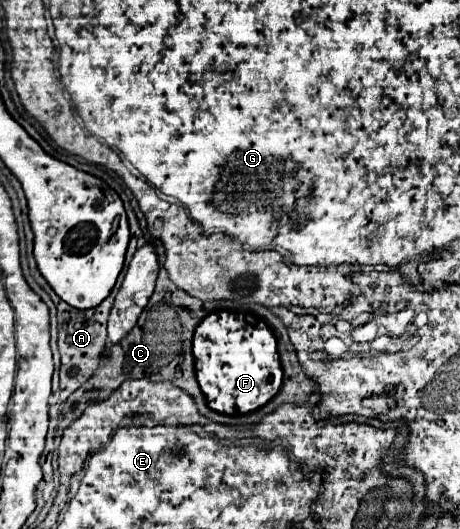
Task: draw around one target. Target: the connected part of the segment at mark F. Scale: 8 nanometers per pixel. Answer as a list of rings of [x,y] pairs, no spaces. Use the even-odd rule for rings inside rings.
[[[225,309],[209,313],[195,329],[193,355],[201,391],[205,393],[209,407],[219,413],[243,415],[263,407],[277,395],[283,381],[275,333],[261,319],[253,323],[247,321],[245,313]]]

